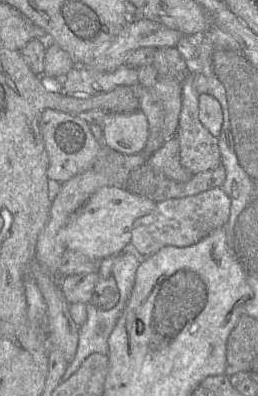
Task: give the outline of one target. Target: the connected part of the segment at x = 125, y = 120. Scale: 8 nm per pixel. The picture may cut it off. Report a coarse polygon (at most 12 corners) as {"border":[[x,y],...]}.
{"border":[[141,110],[107,113],[102,143],[122,154],[143,151]]}

